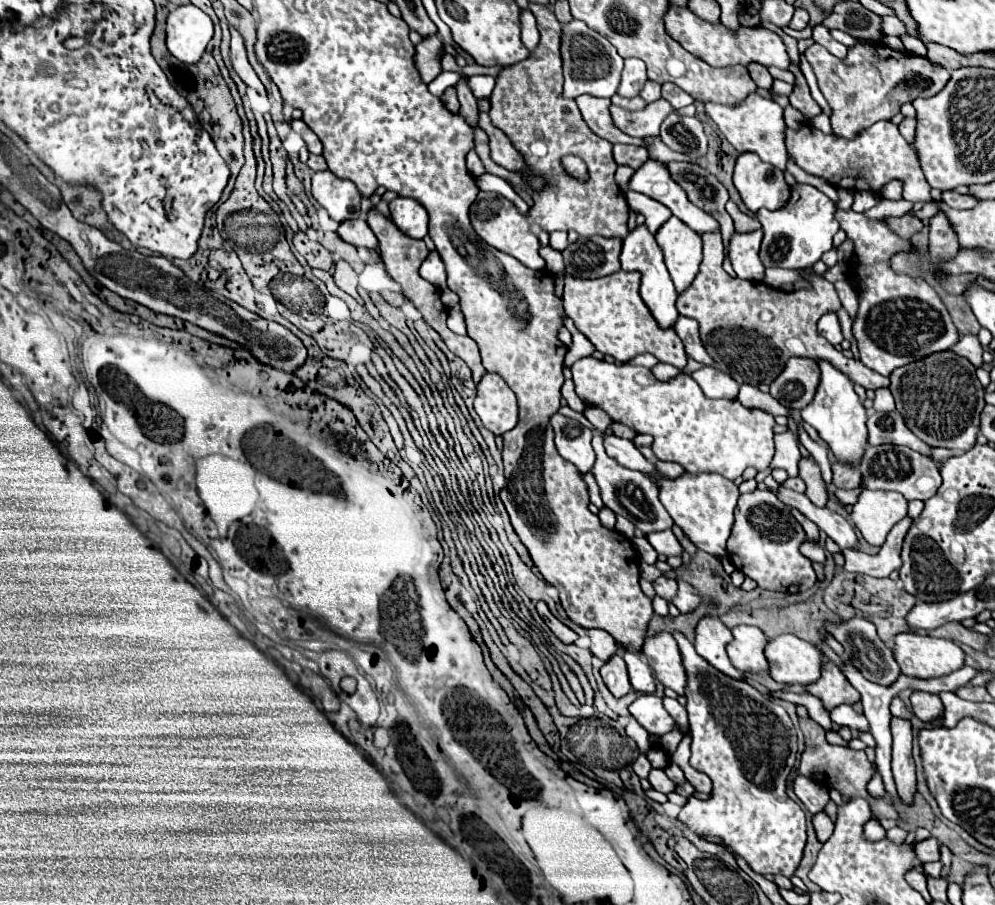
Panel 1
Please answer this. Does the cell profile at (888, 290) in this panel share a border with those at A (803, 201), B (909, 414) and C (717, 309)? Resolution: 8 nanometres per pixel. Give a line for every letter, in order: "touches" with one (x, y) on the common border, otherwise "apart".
A: touches (836, 219)
B: touches (918, 360)
C: touches (873, 370)

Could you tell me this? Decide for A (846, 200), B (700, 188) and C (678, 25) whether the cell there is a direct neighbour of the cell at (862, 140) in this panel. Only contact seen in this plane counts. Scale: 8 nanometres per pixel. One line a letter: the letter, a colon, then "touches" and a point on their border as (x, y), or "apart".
A: touches (846, 189)
B: apart
C: apart

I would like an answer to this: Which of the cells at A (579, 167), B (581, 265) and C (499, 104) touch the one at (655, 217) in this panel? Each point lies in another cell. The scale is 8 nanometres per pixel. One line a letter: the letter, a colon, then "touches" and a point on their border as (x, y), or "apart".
A: apart
B: apart
C: touches (626, 201)

